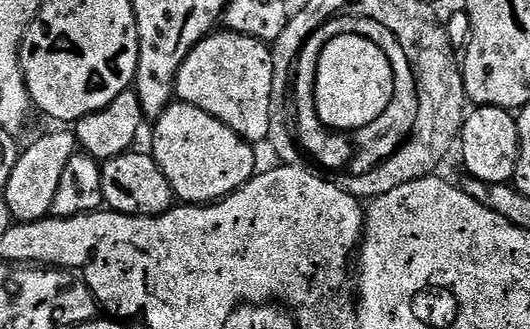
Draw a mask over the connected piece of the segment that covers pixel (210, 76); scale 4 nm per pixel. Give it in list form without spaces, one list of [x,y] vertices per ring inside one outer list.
[[[211,33],[195,45],[184,65],[178,71],[176,95],[183,103],[191,103],[193,107],[204,109],[212,117],[216,117],[224,125],[246,140],[251,145],[265,144],[269,137],[269,105],[272,96],[273,57],[271,48],[265,42],[247,35]]]

